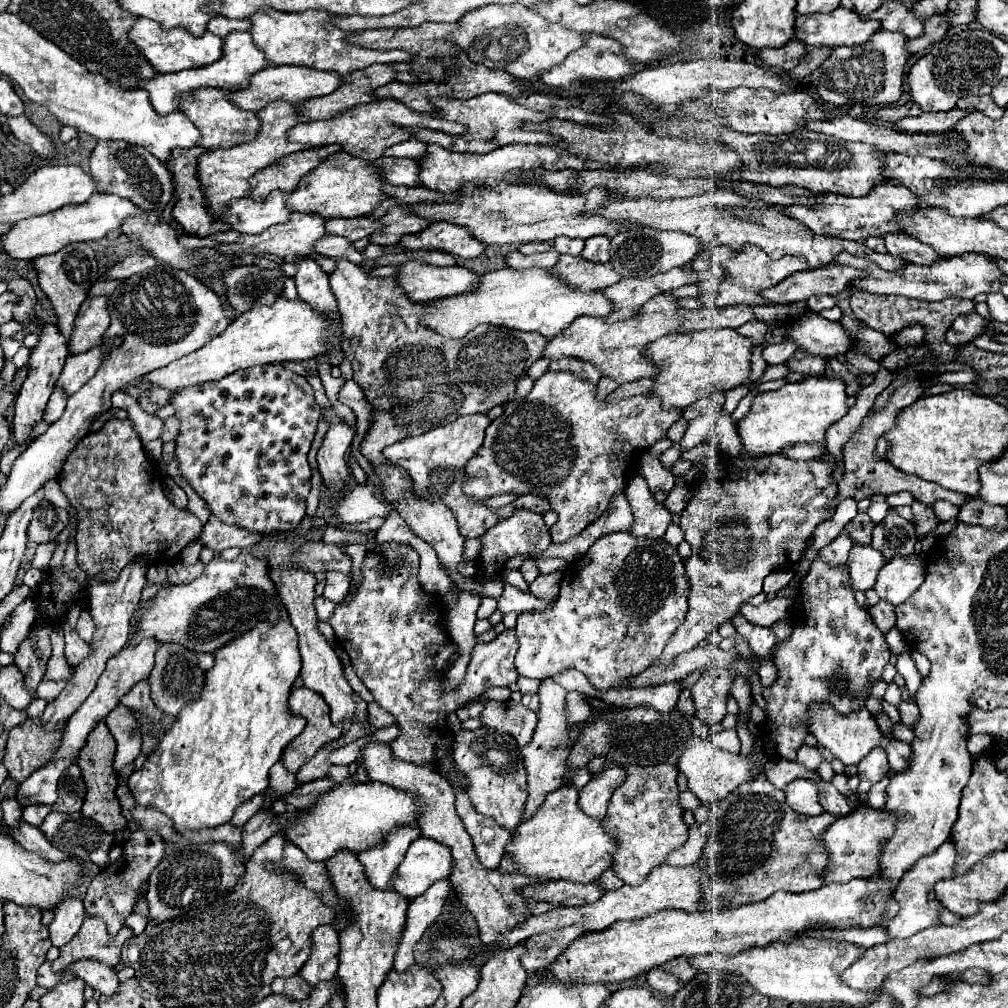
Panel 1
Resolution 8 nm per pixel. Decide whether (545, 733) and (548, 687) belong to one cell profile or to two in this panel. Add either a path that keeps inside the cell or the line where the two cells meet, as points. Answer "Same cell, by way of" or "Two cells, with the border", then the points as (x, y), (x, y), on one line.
Same cell, by way of (548, 710)

